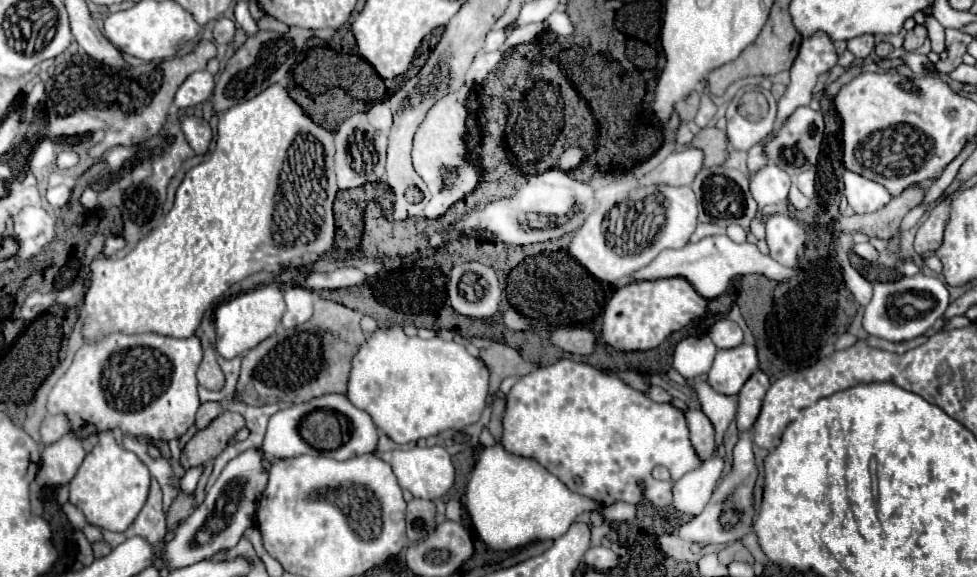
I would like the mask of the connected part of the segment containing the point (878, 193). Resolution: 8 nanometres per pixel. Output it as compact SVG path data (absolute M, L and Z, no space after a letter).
M854 171L844 173L844 195L856 213L874 213L890 201L890 193L880 183L864 179Z

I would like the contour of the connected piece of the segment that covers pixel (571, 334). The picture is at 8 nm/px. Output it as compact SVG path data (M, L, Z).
M568 325L568 327L552 329L548 341L560 347L562 351L568 351L574 355L590 355L594 351L596 337L584 325Z

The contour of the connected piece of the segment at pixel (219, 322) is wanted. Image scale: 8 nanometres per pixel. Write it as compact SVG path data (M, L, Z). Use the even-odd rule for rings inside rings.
M264 285L250 293L242 293L216 307L216 351L224 359L234 359L248 353L252 347L276 333L276 327L284 315L284 299L278 285Z

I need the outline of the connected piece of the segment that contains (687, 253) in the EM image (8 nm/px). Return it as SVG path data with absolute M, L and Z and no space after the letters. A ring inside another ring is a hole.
M716 235L716 237L704 237L698 243L688 243L682 249L668 249L662 251L648 267L642 267L640 271L628 275L628 281L640 281L640 279L664 279L664 277L684 277L692 287L704 297L704 299L714 299L728 290L731 281L736 277L744 277L750 273L762 273L768 279L776 281L788 281L794 277L794 269L782 267L776 263L772 257L762 255L756 245L750 243L734 243L726 235Z

